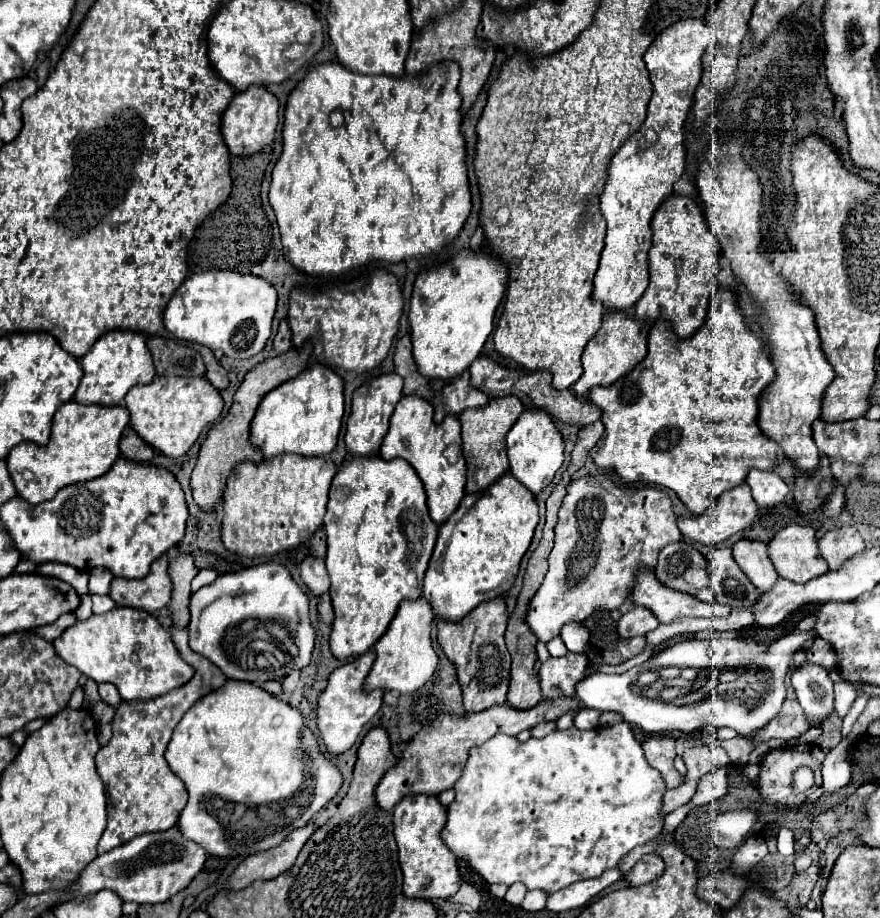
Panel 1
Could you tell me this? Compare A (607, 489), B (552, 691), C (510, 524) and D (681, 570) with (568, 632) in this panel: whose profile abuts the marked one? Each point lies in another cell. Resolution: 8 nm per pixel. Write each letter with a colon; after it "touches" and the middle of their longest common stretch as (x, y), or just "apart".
A: touches (567, 623)
B: touches (576, 652)
C: apart
D: apart

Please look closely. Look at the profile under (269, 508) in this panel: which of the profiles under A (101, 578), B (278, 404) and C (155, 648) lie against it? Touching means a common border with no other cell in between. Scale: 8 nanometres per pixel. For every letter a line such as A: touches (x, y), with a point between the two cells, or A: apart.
A: apart
B: touches (296, 454)
C: apart

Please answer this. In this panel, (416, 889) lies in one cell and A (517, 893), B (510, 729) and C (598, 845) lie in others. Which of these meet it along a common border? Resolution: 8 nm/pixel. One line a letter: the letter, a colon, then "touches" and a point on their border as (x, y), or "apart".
A: apart
B: touches (412, 793)
C: touches (442, 838)

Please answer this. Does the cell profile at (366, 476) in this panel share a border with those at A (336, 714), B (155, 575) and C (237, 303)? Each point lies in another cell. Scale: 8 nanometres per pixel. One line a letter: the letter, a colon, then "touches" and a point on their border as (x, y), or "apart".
A: touches (362, 654)
B: apart
C: apart

